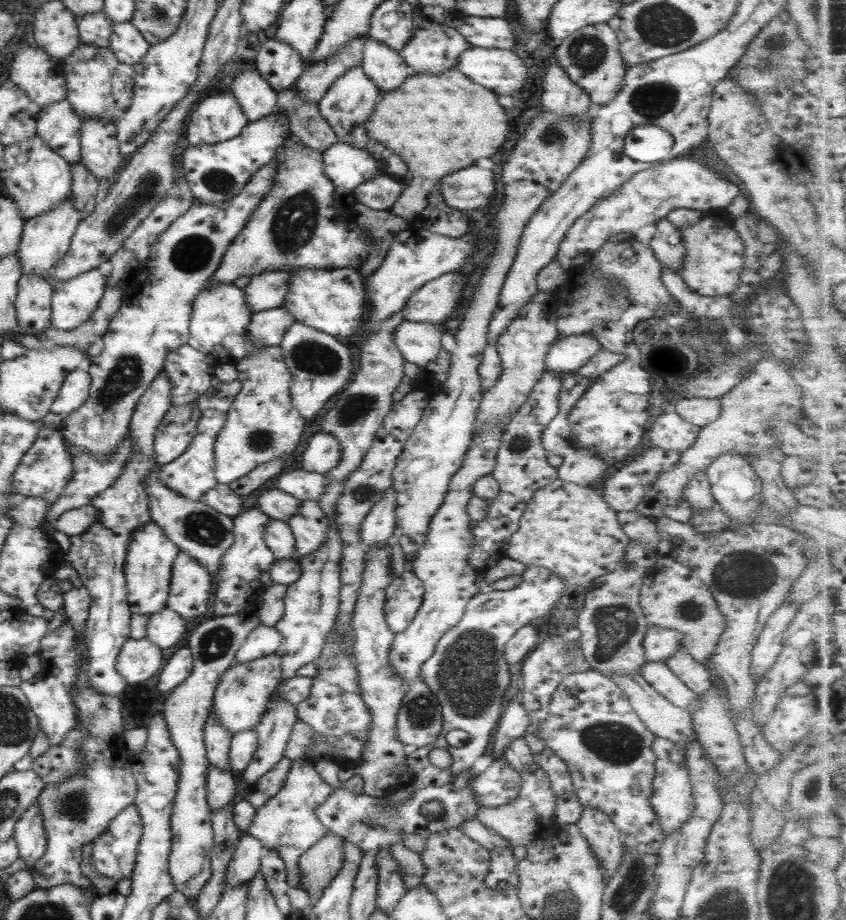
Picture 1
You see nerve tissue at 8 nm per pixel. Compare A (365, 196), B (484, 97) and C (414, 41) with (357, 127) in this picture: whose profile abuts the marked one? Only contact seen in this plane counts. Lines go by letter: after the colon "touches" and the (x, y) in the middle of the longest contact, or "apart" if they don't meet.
A: apart
B: touches (367, 120)
C: apart

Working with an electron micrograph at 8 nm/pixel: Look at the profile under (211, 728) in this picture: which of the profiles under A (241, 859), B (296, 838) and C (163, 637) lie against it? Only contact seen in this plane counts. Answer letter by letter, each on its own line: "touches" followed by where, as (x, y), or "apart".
A: apart
B: apart
C: apart

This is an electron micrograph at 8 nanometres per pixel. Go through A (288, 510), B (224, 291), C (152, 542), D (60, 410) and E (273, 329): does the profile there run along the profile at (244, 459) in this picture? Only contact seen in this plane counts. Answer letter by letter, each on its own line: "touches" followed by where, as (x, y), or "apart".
A: apart
B: touches (246, 355)
C: apart
D: apart
E: touches (269, 345)

